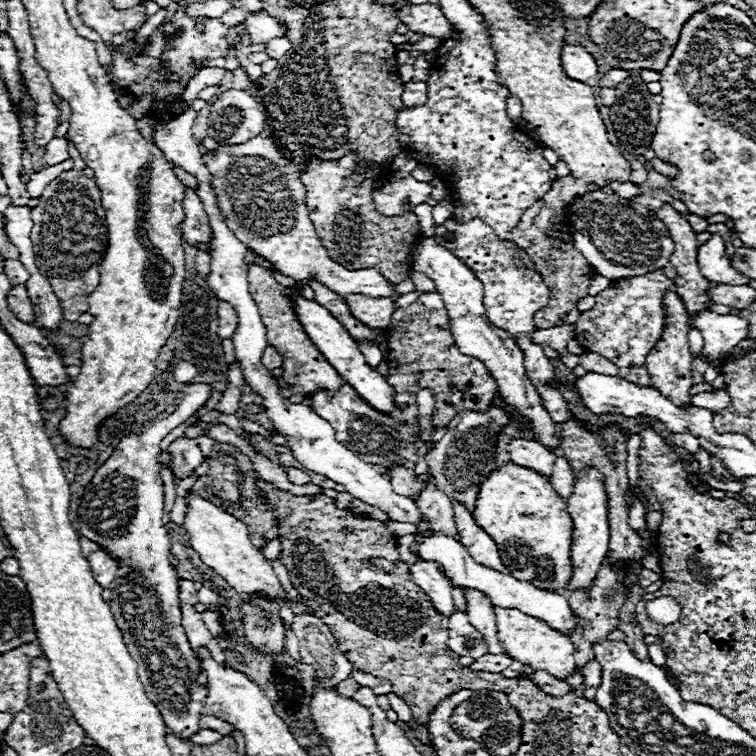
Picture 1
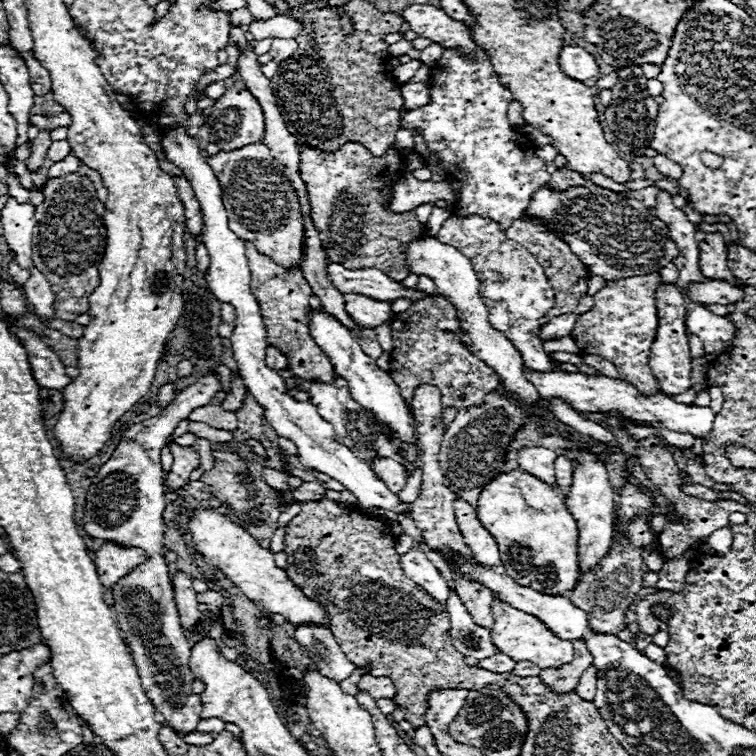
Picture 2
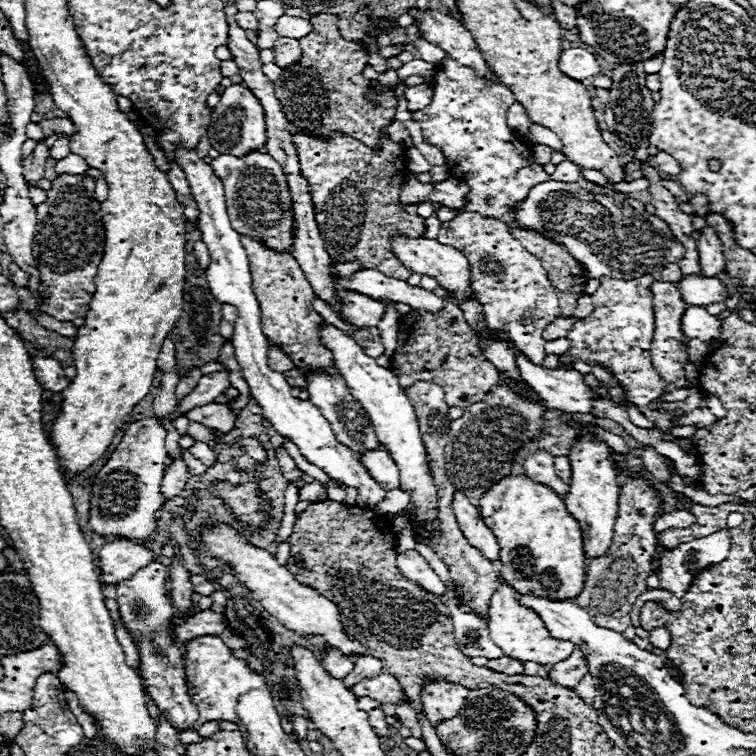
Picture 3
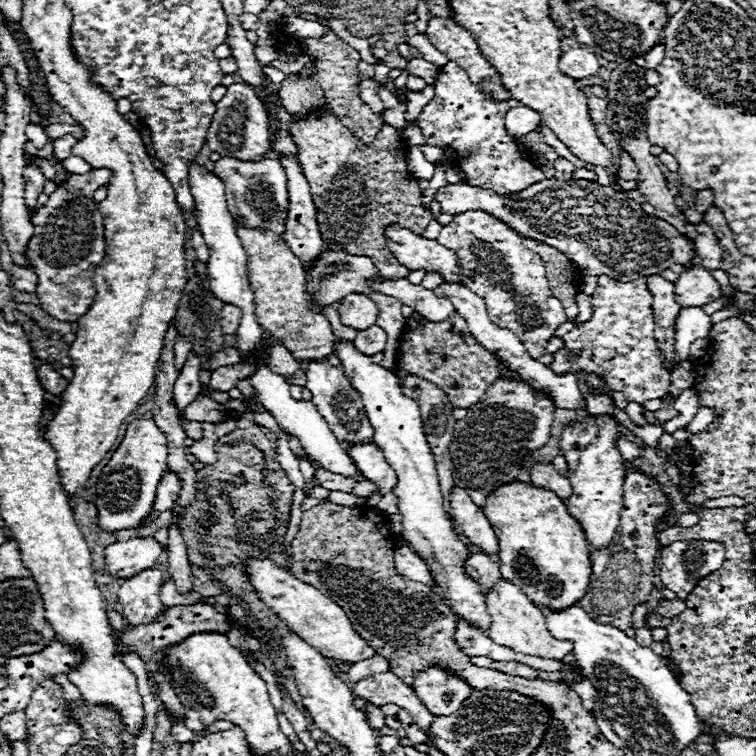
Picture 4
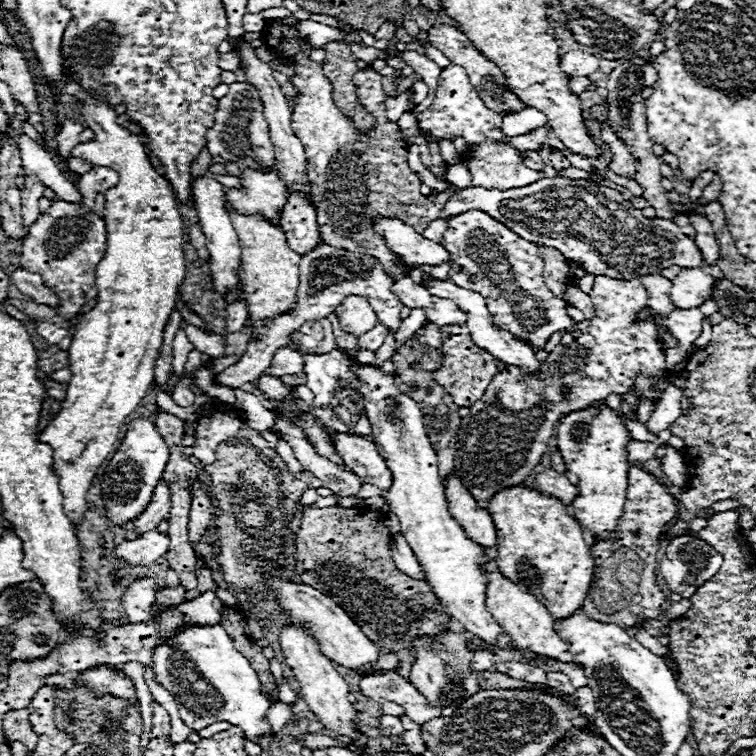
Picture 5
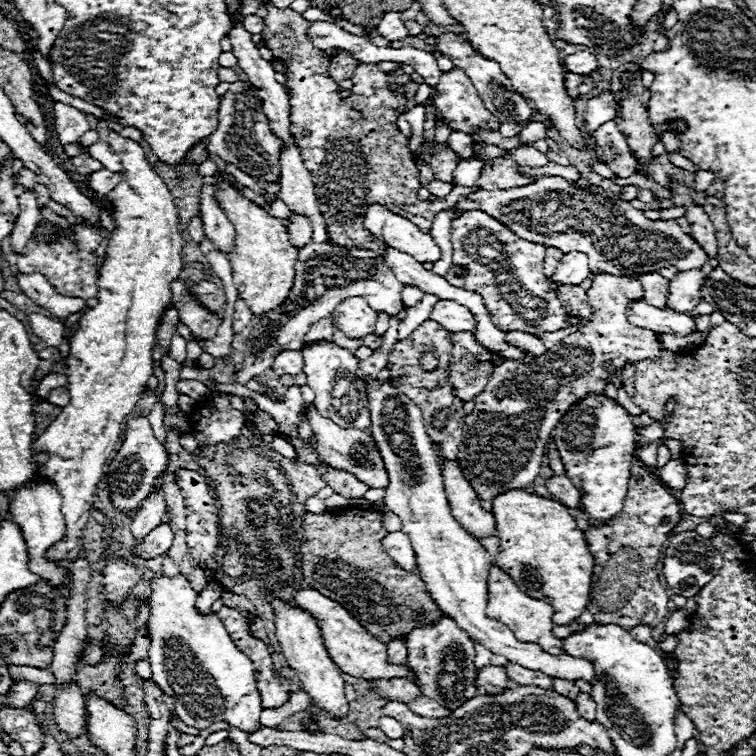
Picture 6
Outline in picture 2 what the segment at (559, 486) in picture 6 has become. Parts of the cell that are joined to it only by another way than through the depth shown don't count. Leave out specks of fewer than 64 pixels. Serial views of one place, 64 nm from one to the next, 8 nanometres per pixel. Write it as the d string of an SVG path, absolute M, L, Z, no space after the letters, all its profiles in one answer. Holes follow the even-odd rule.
M524 446L518 450L518 466L526 472L532 472L536 478L544 480L550 486L556 486L554 478L554 460L556 454L542 446Z

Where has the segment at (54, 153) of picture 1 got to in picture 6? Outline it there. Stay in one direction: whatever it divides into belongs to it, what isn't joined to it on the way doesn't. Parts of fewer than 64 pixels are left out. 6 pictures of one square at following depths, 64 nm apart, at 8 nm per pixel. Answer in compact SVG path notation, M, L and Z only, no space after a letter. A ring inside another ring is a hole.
M54 102L54 114L56 114L56 134L58 134L58 140L62 146L76 144L76 140L86 130L90 130L86 114L68 104Z

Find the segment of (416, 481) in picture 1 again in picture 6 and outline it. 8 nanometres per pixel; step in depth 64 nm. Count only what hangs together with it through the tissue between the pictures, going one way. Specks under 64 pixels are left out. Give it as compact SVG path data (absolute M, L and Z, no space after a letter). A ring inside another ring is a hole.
M312 406L308 410L304 410L304 416L308 416L308 420L312 424L312 432L314 432L312 444L314 444L314 450L320 456L322 462L326 462L332 468L342 468L342 470L354 474L360 482L364 482L372 488L386 488L388 486L390 478L388 478L382 456L380 456L380 452L376 448L376 442L370 436L370 432L354 430L354 428L344 430L344 428L336 426L332 420L320 416Z

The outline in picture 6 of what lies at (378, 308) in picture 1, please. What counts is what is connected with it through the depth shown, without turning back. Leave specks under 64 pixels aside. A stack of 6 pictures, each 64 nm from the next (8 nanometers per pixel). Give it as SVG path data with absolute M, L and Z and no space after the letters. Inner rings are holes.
M360 296L342 300L332 312L334 324L350 338L364 338L366 334L372 334L376 318L378 314Z

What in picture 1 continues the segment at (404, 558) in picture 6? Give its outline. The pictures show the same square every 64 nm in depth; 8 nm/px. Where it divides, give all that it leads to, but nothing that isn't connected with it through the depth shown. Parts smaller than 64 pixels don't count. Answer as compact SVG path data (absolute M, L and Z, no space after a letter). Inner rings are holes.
M420 560L410 566L414 582L430 596L430 600L436 604L436 610L442 612L442 616L454 614L454 600L452 600L452 586L450 582L440 574L440 570L426 560Z

